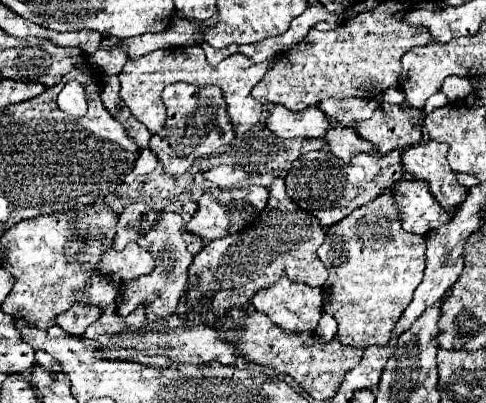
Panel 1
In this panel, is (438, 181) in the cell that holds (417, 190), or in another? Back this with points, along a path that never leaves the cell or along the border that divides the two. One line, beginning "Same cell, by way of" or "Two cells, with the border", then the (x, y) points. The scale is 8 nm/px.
Two cells, with the border (411, 178), (426, 181), (435, 199), (445, 209), (451, 211)

